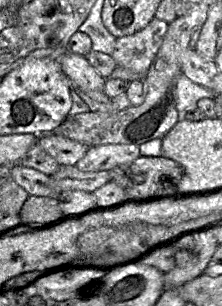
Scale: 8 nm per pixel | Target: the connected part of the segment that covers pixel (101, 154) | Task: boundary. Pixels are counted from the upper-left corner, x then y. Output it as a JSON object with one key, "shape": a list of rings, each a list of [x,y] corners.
{"shape":[[[106,144],[89,147],[85,156],[75,166],[84,172],[109,171],[140,157],[136,144]]]}

